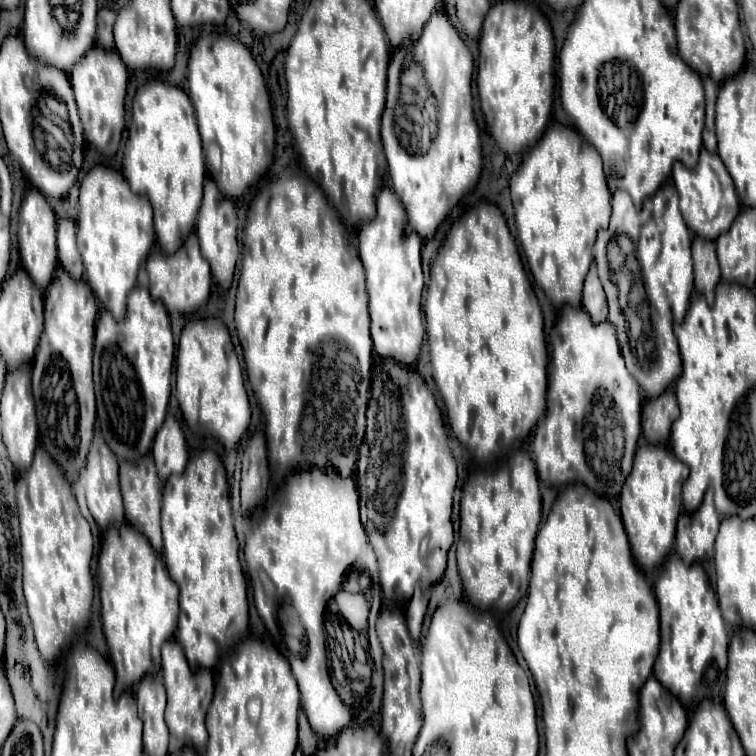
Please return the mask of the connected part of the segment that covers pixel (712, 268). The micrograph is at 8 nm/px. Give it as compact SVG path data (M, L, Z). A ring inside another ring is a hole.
M701 236L693 238L693 262L695 262L695 290L711 296L715 284L721 280L719 260L713 240L703 240Z

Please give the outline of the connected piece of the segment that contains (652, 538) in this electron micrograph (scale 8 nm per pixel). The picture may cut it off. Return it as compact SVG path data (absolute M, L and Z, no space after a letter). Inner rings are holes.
M665 444L639 446L633 458L633 470L621 490L621 518L635 560L641 568L655 570L673 548L675 522L681 512L681 486L687 478L687 466Z

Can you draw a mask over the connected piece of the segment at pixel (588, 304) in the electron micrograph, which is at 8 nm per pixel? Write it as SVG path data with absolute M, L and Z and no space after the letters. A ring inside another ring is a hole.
M591 262L591 270L585 278L585 288L583 288L583 306L589 312L591 320L605 322L609 318L609 306L607 306L607 296L603 292L603 286L597 276L597 264Z

